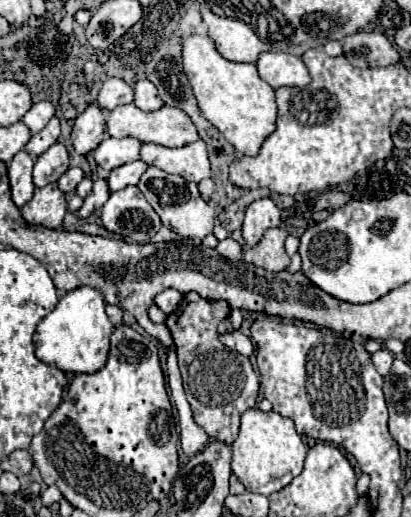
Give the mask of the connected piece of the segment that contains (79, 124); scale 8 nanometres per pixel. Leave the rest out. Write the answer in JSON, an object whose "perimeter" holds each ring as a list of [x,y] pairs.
{"perimeter":[[[91,104],[83,114],[75,118],[73,132],[71,132],[71,144],[79,156],[85,156],[87,152],[95,150],[99,142],[105,136],[105,118],[99,106]]]}

